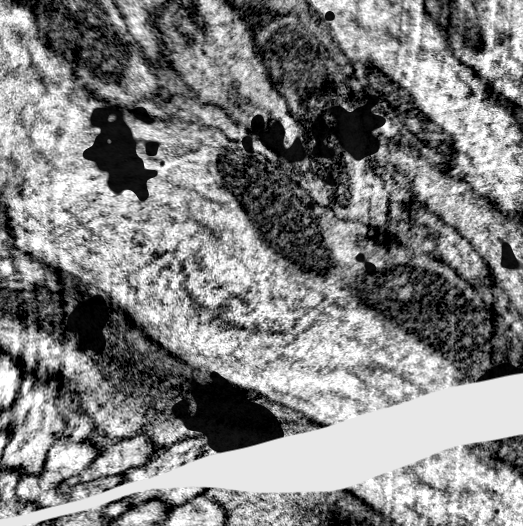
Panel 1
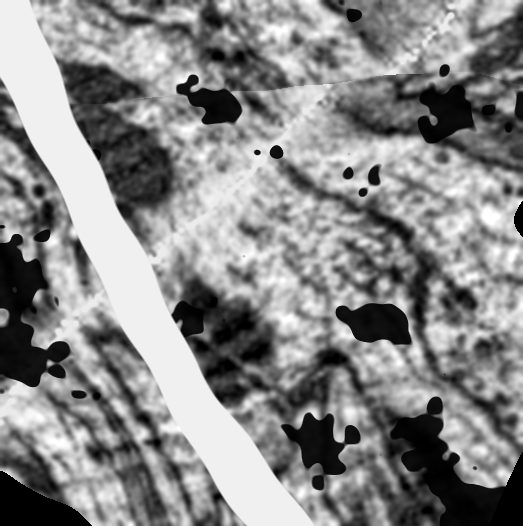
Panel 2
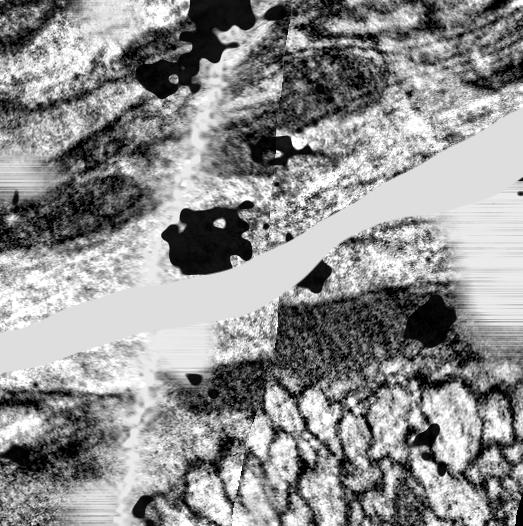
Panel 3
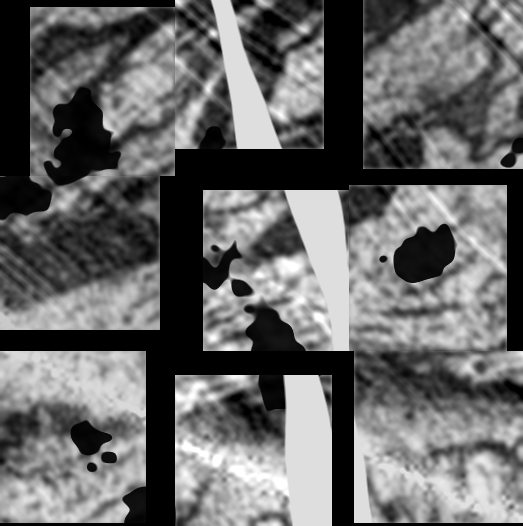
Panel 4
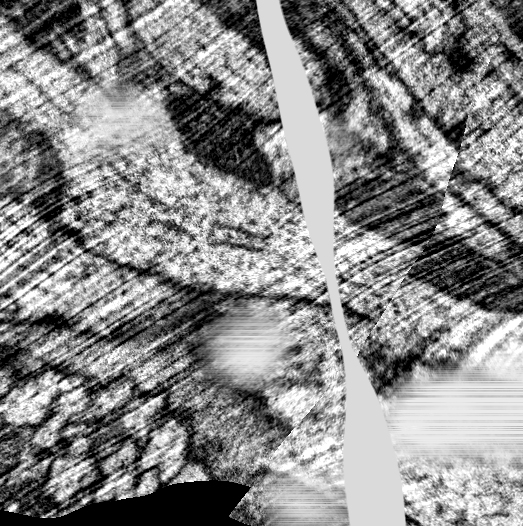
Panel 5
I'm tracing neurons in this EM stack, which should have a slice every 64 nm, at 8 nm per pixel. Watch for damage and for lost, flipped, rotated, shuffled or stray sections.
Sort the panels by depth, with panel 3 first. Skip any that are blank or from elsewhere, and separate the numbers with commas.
3, 1, 4, 5, 2

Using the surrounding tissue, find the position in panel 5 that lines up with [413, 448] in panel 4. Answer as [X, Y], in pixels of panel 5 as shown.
[115, 365]

